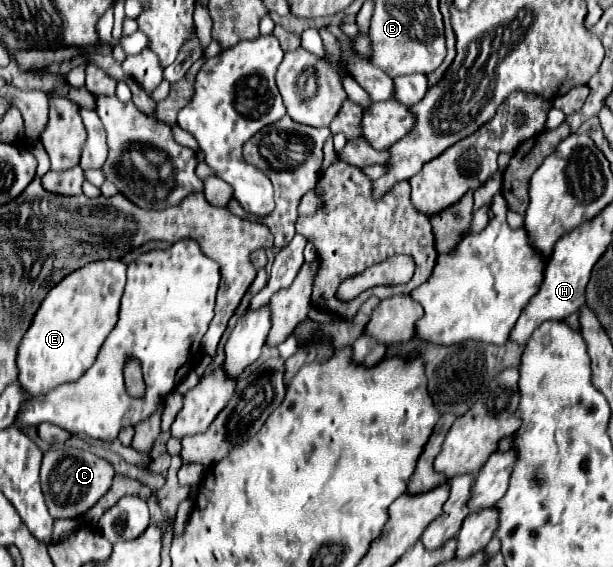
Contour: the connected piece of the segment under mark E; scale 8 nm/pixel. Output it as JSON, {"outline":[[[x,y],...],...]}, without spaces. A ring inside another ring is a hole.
{"outline":[[[108,259],[84,265],[48,293],[18,349],[18,379],[30,395],[44,395],[60,383],[78,379],[96,361],[102,343],[118,321],[124,283],[126,265]]]}

